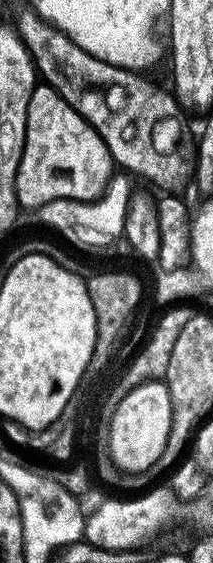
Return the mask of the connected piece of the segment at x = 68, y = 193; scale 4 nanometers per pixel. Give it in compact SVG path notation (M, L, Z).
M36 86L27 104L27 140L17 173L18 203L22 207L39 208L42 203L56 198L90 202L92 198L101 197L114 173L113 157L99 132L95 132L53 86Z

